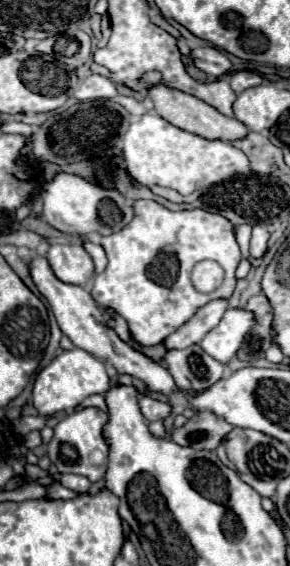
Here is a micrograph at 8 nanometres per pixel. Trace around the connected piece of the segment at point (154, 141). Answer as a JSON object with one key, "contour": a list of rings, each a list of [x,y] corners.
{"contour":[[[143,114],[135,120],[123,144],[125,164],[129,174],[143,186],[167,186],[179,194],[191,194],[193,190],[211,187],[223,178],[235,174],[251,174],[247,156],[227,140],[207,140],[193,132],[185,132],[171,122],[163,120],[159,114]]]}

